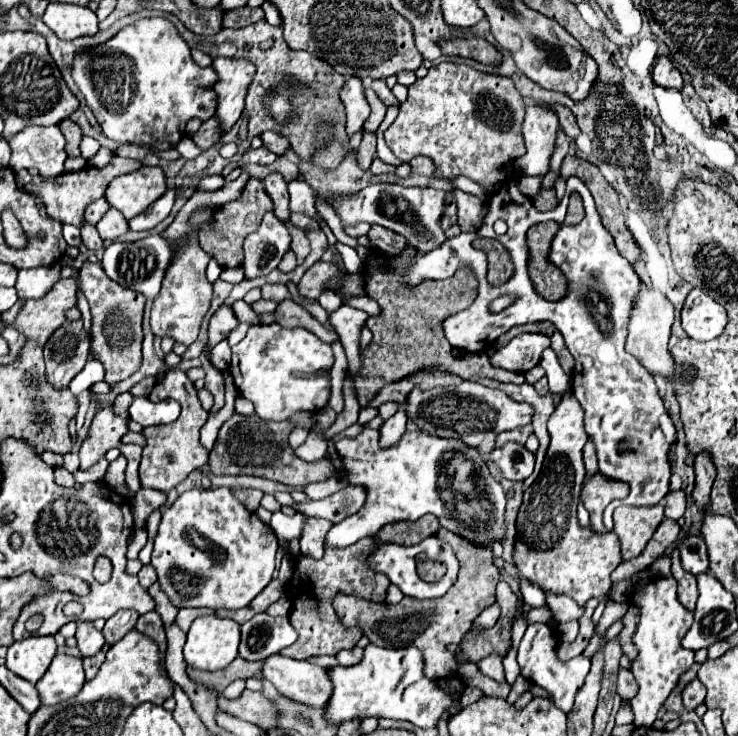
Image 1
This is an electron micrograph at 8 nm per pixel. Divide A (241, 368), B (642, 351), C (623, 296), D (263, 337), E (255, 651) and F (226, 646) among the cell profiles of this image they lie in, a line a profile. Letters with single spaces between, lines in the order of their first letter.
A D
B
C
E
F

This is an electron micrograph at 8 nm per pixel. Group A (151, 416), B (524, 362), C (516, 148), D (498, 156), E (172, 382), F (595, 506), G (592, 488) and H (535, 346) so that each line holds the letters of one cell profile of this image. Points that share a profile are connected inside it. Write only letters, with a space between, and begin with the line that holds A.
A
B H
C D
E
F G

